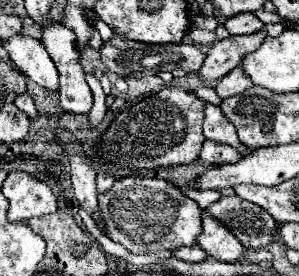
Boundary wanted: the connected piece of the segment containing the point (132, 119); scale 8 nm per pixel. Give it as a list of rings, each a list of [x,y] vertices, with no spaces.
[[[162,88],[160,92],[120,110],[98,144],[98,160],[118,170],[156,170],[190,164],[204,142],[204,102],[184,88]]]

